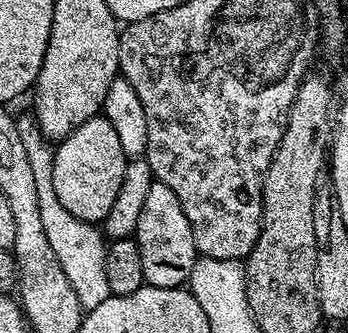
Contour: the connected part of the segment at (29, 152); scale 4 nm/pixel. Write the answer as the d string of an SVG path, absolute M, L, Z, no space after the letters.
M31 116L16 117L18 135L22 139L22 147L26 147L26 159L30 159L30 168L34 170L34 184L38 191L38 208L42 215L42 228L46 231L46 240L54 250L54 256L58 258L58 263L62 263L62 271L66 271L66 279L70 279L70 287L74 287L74 295L78 295L78 303L85 311L98 307L98 303L106 303L106 299L112 296L110 287L106 280L106 251L108 250L106 238L93 222L74 219L62 203L58 203L58 194L54 191L54 171L52 170L53 146L47 137L40 134L39 127Z

